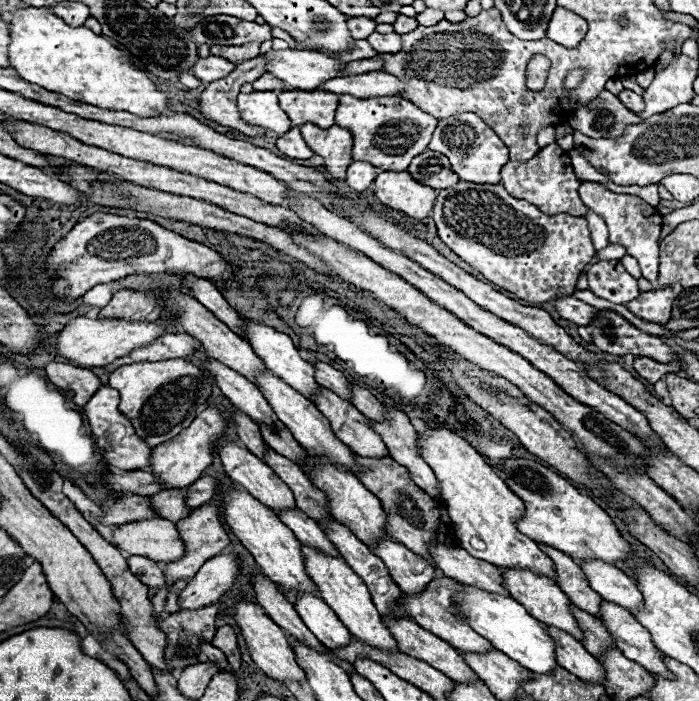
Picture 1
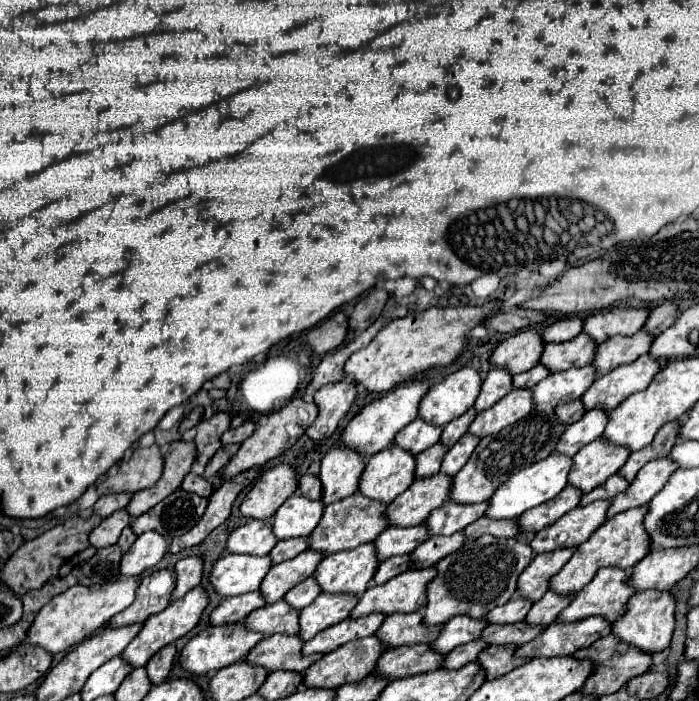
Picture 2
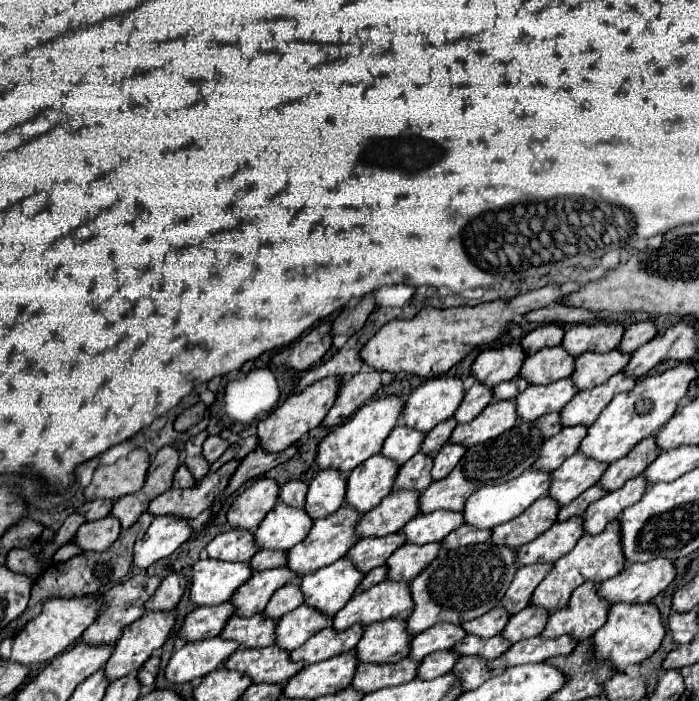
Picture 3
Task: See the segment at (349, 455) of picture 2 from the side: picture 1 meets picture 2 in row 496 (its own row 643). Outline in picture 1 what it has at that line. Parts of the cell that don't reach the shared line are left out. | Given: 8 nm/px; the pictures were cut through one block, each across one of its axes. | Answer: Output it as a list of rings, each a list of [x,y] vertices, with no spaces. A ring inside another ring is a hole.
[[[314,592],[312,596],[296,596],[296,612],[304,620],[304,624],[316,634],[316,638],[326,648],[340,648],[346,646],[350,640],[348,628],[338,620],[338,616],[320,600],[320,596]]]

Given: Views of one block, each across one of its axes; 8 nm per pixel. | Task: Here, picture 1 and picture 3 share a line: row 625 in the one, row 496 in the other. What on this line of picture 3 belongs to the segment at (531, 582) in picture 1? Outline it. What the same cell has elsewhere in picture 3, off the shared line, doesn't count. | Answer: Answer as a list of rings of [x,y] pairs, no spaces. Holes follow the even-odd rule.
[[[576,452],[552,472],[552,490],[548,490],[546,496],[556,498],[560,506],[568,506],[576,496],[594,486],[604,470],[606,464],[594,462],[592,458]]]

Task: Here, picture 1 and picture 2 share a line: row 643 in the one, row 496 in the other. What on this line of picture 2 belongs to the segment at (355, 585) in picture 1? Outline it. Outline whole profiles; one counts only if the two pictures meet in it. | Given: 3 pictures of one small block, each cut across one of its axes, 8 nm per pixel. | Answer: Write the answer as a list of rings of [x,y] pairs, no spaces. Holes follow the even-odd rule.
[[[392,446],[366,460],[358,482],[358,492],[382,504],[392,502],[414,482],[414,454]]]

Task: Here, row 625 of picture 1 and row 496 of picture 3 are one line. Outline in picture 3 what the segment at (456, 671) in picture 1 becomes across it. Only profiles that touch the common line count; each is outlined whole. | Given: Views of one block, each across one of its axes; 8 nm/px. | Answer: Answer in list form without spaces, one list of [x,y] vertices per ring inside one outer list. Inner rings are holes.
[[[408,490],[388,494],[376,508],[360,516],[356,522],[356,536],[370,538],[398,532],[410,518],[418,514],[418,494],[420,492]]]

